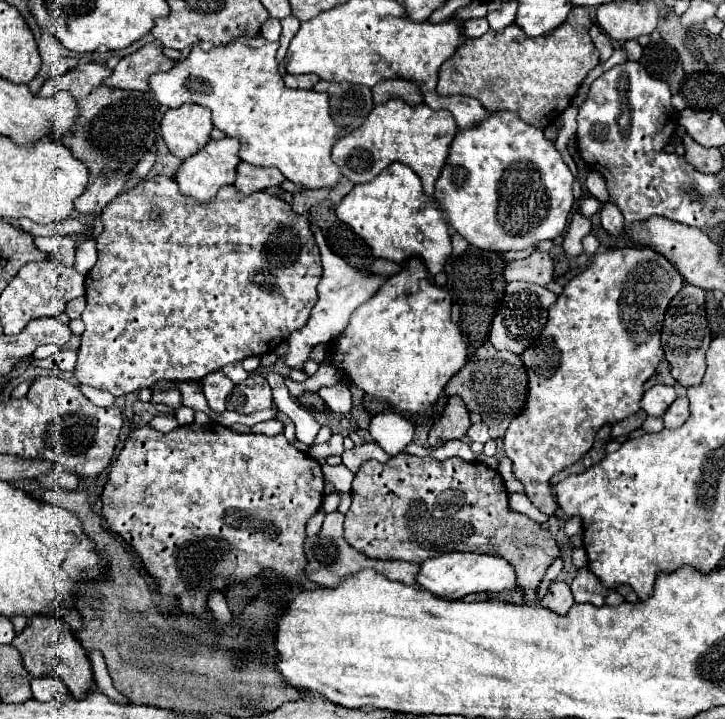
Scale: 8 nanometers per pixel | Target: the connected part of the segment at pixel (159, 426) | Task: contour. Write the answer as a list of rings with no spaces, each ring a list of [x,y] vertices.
[[[157,415],[157,417],[153,417],[153,419],[149,421],[149,427],[157,429],[157,431],[161,431],[161,433],[169,433],[169,431],[173,431],[177,425],[179,425],[177,419],[175,419],[175,417],[169,417],[169,415]]]

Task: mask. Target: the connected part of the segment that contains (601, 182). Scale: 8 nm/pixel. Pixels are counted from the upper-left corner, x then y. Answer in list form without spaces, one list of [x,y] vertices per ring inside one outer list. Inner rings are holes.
[[[591,171],[587,175],[587,183],[585,183],[585,189],[589,195],[593,195],[595,199],[599,199],[601,203],[607,203],[609,201],[609,191],[605,187],[605,179],[597,173],[597,171]]]

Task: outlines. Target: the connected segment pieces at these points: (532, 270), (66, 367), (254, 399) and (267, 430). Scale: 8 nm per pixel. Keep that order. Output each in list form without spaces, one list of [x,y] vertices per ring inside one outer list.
[[[533,251],[527,259],[511,261],[503,267],[503,277],[511,281],[529,281],[537,285],[547,285],[553,279],[553,261],[549,253]]]
[[[59,349],[53,355],[53,361],[55,361],[55,367],[59,371],[73,371],[75,361],[77,361],[77,353],[73,349]]]
[[[255,375],[253,381],[251,381],[251,377],[247,377],[245,381],[237,383],[227,397],[227,409],[243,413],[243,415],[271,409],[271,405],[273,405],[271,387],[269,387],[267,379],[261,375]]]
[[[269,419],[269,421],[261,421],[255,423],[251,427],[251,433],[263,433],[263,435],[279,435],[283,433],[283,423],[279,419]]]

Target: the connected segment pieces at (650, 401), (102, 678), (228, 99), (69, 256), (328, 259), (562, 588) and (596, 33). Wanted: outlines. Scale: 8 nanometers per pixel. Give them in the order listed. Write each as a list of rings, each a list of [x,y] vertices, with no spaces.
[[[657,383],[653,385],[649,391],[645,391],[645,395],[641,397],[641,409],[647,413],[647,415],[655,415],[659,417],[673,401],[675,401],[675,389],[671,385],[663,385],[663,383]]]
[[[92,650],[88,653],[90,658],[92,669],[94,673],[94,680],[98,691],[102,692],[109,699],[113,699],[115,703],[129,703],[125,696],[121,695],[112,684],[112,679],[108,673],[105,661],[101,653],[97,650]]]
[[[261,35],[247,39],[239,37],[227,45],[211,47],[203,51],[199,43],[191,47],[191,53],[173,65],[167,73],[155,73],[149,77],[149,87],[155,99],[169,109],[177,109],[185,103],[195,103],[207,107],[213,115],[213,125],[221,129],[227,137],[239,139],[241,161],[253,167],[277,167],[289,181],[307,189],[319,187],[333,187],[341,179],[339,167],[331,161],[331,147],[337,141],[341,127],[329,115],[329,101],[327,93],[317,91],[301,91],[301,89],[287,89],[283,85],[283,77],[279,75],[275,53],[279,43],[271,43]]]
[[[63,237],[63,243],[61,243],[59,251],[50,254],[50,257],[65,263],[65,267],[73,267],[73,259],[75,259],[75,241],[73,241],[73,237]]]
[[[315,229],[313,231],[315,235],[315,241],[321,249],[321,259],[323,259],[323,277],[319,281],[319,301],[317,305],[313,307],[311,311],[311,317],[307,321],[307,325],[303,329],[297,329],[289,335],[287,343],[289,343],[289,353],[285,355],[285,363],[293,369],[303,369],[303,363],[309,359],[309,351],[311,347],[319,345],[319,343],[325,343],[325,341],[331,341],[335,339],[337,335],[341,335],[341,331],[345,331],[347,323],[349,323],[349,317],[351,313],[355,311],[357,305],[365,303],[367,299],[371,299],[373,293],[377,293],[377,289],[383,285],[383,277],[379,275],[371,275],[371,273],[363,273],[363,271],[357,271],[355,267],[347,265],[347,261],[343,261],[339,255],[331,253],[327,243],[325,243],[325,237],[321,233],[321,229]]]
[[[553,581],[549,585],[549,591],[547,595],[539,601],[543,607],[549,607],[551,611],[555,613],[567,613],[575,601],[573,601],[573,595],[571,595],[571,589],[567,583],[561,583],[561,581]]]
[[[593,23],[591,25],[591,29],[589,29],[589,35],[591,35],[591,41],[593,41],[593,45],[597,47],[597,51],[599,51],[599,55],[601,55],[601,63],[605,63],[609,57],[611,57],[611,53],[613,53],[613,45],[611,45],[611,39]]]

